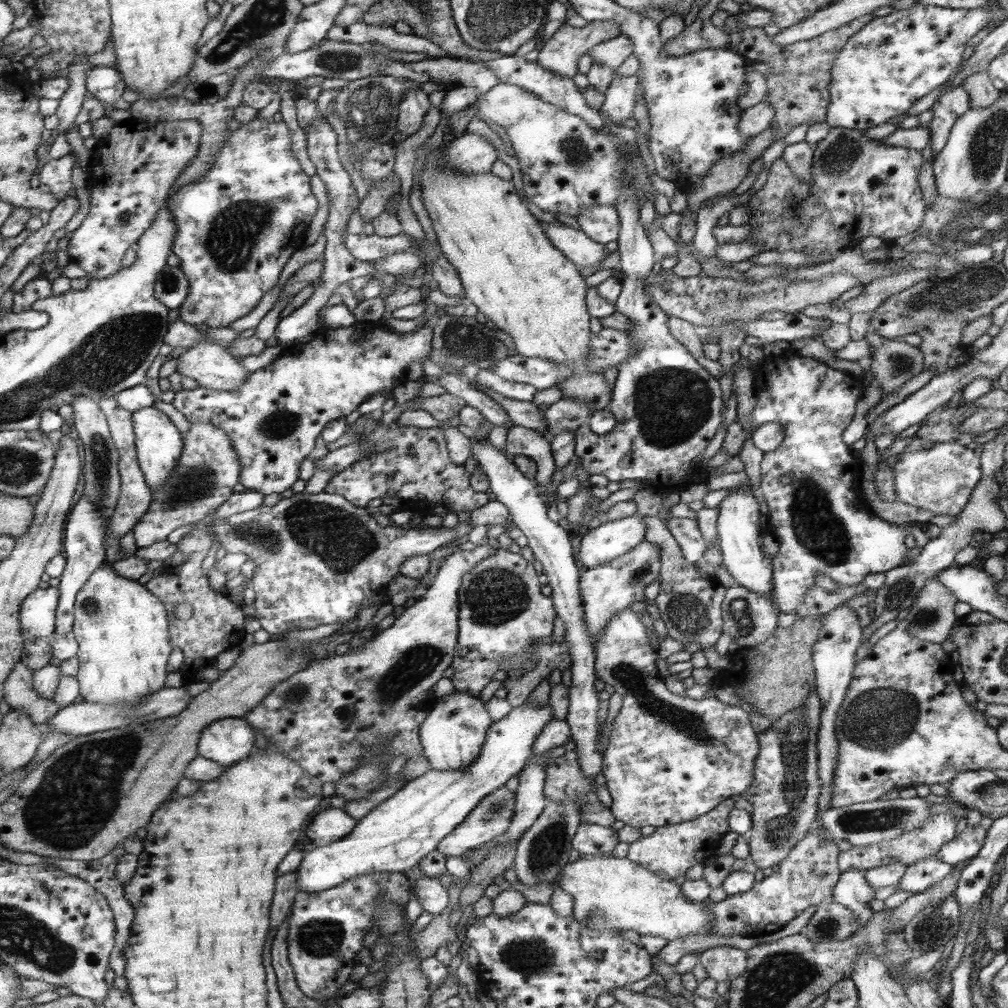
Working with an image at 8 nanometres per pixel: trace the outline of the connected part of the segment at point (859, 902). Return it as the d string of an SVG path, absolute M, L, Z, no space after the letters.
M858 867L841 872L832 894L833 901L851 908L857 914L859 928L873 915L869 902L874 896L874 888L865 879L865 871Z

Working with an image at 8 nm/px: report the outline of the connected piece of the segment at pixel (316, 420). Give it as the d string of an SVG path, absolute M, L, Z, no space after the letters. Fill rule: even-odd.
M374 325L358 330L356 327L330 328L322 326L308 342L291 345L271 365L252 371L236 390L212 390L198 387L175 392L172 404L190 423L210 423L221 427L232 438L233 449L241 459L240 482L246 488L261 492L264 496L288 490L298 480L300 463L312 450L316 436L320 436L328 424L346 417L358 409L358 404L380 391L390 391L402 384L404 368L418 360L422 362L433 348L432 327L420 327L414 332L398 332L389 327Z

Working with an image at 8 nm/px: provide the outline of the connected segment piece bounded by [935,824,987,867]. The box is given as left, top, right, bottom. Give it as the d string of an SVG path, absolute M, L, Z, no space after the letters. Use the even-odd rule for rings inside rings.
M979 824L975 827L967 827L954 840L943 844L935 857L956 867L956 864L970 860L978 854L986 835L986 829Z

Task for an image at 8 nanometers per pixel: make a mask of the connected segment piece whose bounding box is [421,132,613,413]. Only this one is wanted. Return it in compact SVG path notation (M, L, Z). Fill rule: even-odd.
M446 132L440 146L427 157L422 171L421 197L437 234L440 252L454 266L465 290L465 298L477 306L488 321L494 322L495 328L509 341L513 353L526 358L537 356L563 362L573 368L573 375L557 382L557 387L562 390L562 399L575 398L587 402L592 406L592 413L604 410L608 404L612 404L613 388L608 386L604 372L591 371L587 367L592 337L590 313L585 300L590 289L581 276L581 268L553 245L540 221L528 211L518 196L512 180L500 180L492 176L492 172L464 175L462 171L444 163L446 150L454 139Z

